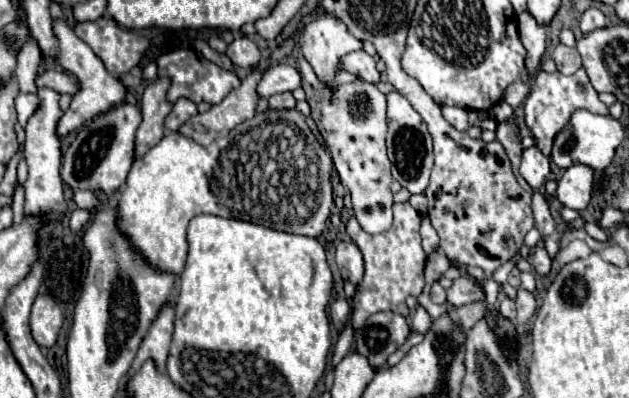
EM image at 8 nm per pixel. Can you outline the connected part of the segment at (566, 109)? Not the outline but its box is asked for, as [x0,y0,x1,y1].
[524,68,608,156]

